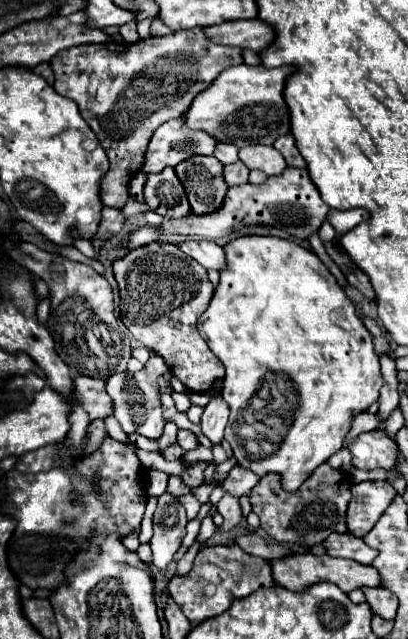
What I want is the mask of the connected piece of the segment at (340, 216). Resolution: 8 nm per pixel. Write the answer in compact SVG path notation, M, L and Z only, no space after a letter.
M329 210L327 220L333 224L337 236L341 236L341 232L347 232L351 228L355 228L359 222L367 220L369 214L365 210L349 210L349 212L337 212L337 210Z

